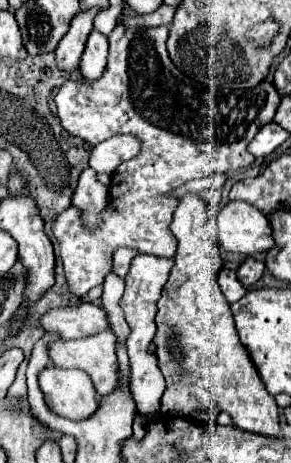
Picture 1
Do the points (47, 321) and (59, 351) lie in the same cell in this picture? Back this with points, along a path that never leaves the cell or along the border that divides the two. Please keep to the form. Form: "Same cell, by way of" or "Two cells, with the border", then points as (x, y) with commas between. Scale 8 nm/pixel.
Two cells, with the border (60, 339), (76, 340), (81, 338), (88, 338), (89, 336), (110, 329)

